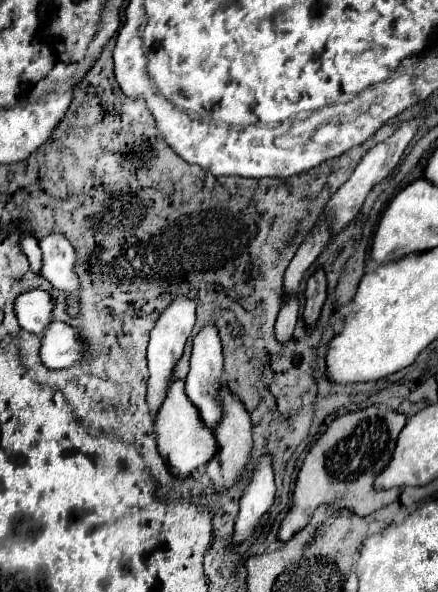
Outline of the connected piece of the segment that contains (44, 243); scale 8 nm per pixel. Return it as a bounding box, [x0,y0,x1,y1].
[39,234,81,318]

